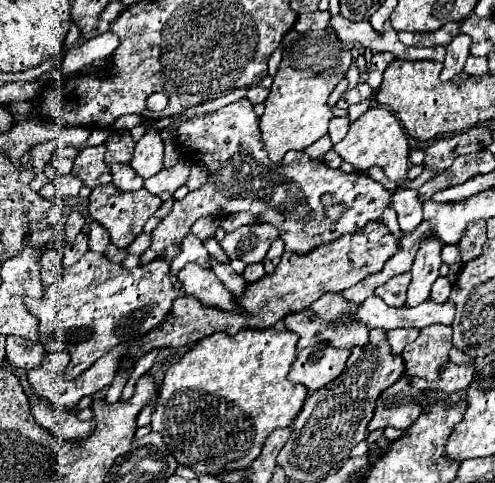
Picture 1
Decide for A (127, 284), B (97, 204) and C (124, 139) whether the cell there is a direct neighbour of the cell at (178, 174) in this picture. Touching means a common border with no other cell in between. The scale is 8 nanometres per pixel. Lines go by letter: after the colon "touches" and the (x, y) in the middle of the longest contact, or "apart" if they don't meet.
A: apart
B: touches (153, 193)
C: apart

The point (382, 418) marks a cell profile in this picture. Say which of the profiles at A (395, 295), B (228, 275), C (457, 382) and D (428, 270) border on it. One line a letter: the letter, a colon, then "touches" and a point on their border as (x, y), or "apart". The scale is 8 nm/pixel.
A: apart
B: apart
C: touches (415, 386)
D: apart

